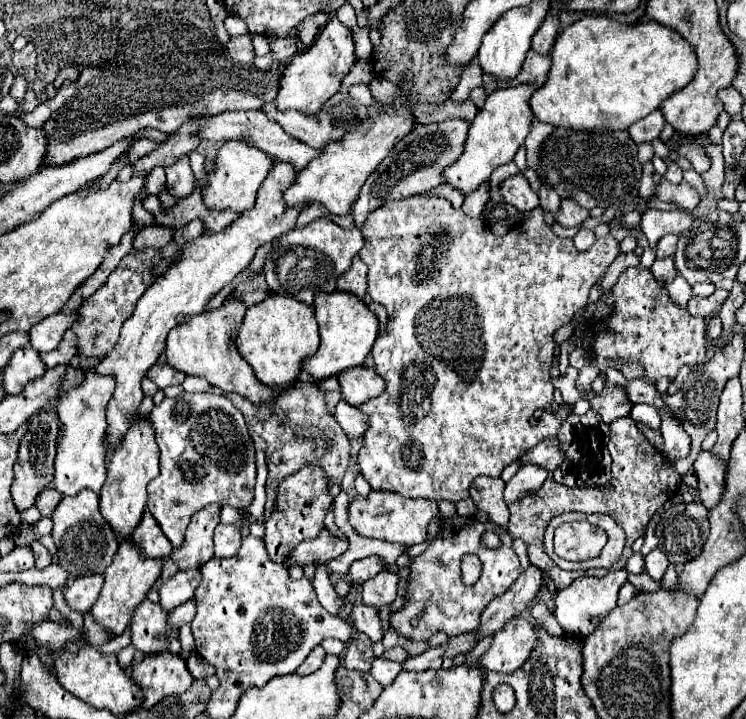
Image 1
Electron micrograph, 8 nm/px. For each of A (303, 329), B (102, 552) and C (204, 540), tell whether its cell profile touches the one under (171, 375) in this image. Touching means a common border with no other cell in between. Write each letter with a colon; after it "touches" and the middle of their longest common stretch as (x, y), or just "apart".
A: apart
B: apart
C: apart

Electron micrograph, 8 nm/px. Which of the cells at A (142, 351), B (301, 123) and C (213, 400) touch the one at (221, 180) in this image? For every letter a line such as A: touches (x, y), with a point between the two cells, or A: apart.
A: touches (257, 191)
B: apart
C: apart

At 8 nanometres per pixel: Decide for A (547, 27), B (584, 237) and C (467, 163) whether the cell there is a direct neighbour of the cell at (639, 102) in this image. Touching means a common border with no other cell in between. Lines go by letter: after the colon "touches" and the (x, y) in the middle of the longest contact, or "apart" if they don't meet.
A: touches (553, 43)
B: apart
C: touches (530, 106)

